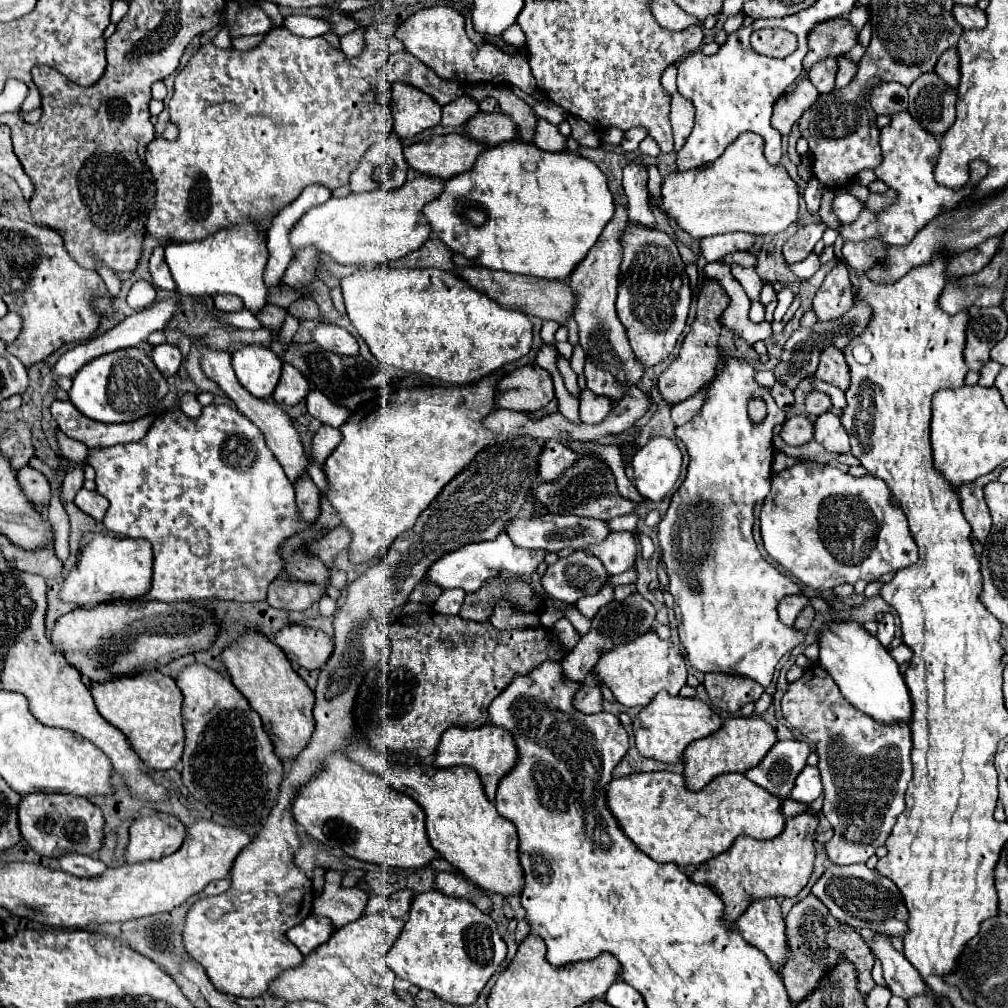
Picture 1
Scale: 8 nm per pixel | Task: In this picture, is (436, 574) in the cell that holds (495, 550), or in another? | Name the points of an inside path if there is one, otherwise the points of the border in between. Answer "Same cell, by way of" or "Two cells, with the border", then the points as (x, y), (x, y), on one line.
Same cell, by way of (451, 563)

